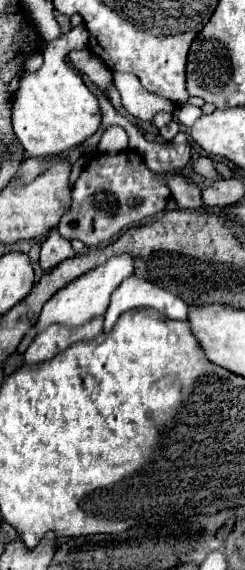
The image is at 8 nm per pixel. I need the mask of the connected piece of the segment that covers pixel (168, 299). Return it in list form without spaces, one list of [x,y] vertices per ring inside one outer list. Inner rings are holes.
[[[132,275],[132,277],[124,279],[120,283],[120,287],[112,293],[110,307],[108,307],[106,319],[104,319],[104,331],[108,333],[124,311],[130,311],[136,307],[152,307],[158,313],[166,315],[168,319],[176,319],[176,321],[188,319],[188,305],[180,297],[172,295],[170,291],[166,291],[150,281],[144,281],[136,275]]]

